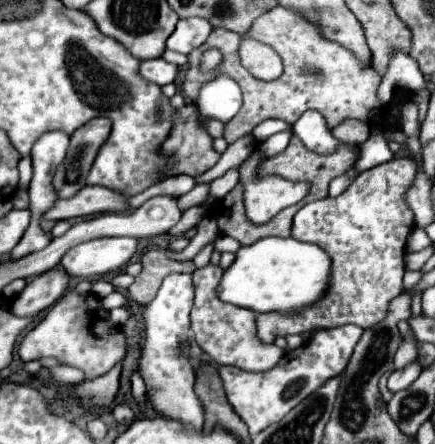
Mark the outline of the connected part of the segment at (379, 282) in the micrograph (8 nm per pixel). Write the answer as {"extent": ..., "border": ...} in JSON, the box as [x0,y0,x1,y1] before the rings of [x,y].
{"extent":[257,158,417,344],"border":[[[393,158],[387,164],[361,172],[343,194],[309,202],[295,214],[293,238],[317,244],[333,260],[329,296],[295,316],[257,314],[257,338],[263,344],[273,344],[277,336],[301,334],[313,328],[343,324],[371,328],[385,320],[389,302],[403,290],[405,242],[413,230],[413,212],[405,202],[405,194],[415,174],[417,164],[413,158]]]}

